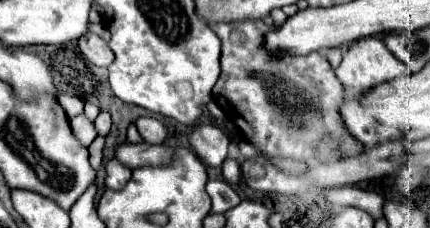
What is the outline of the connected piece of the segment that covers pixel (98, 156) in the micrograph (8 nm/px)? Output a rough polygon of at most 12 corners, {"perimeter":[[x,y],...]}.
{"perimeter":[[96,136],[88,146],[90,166],[94,170],[102,164],[104,138]]}

